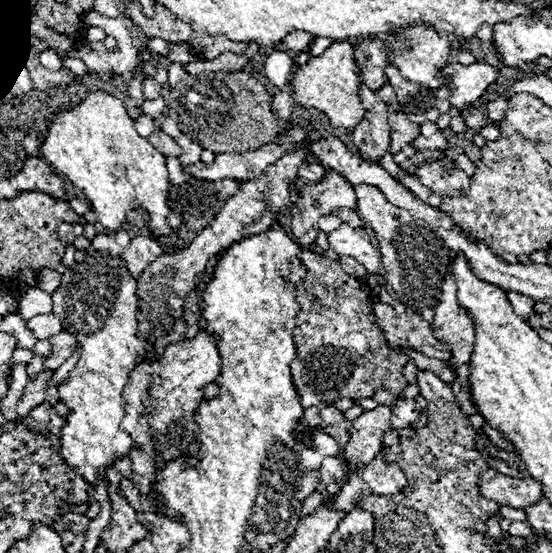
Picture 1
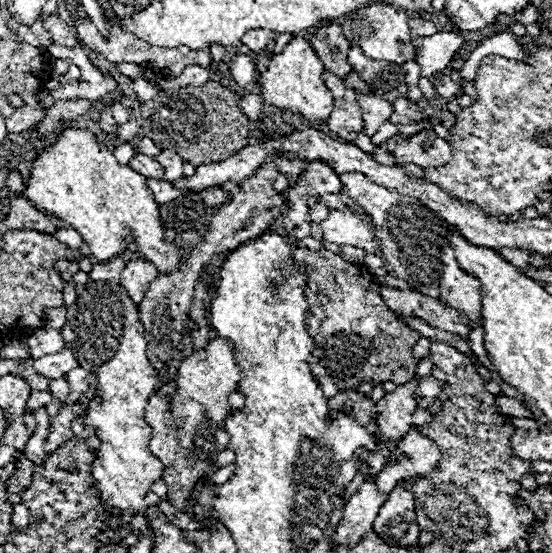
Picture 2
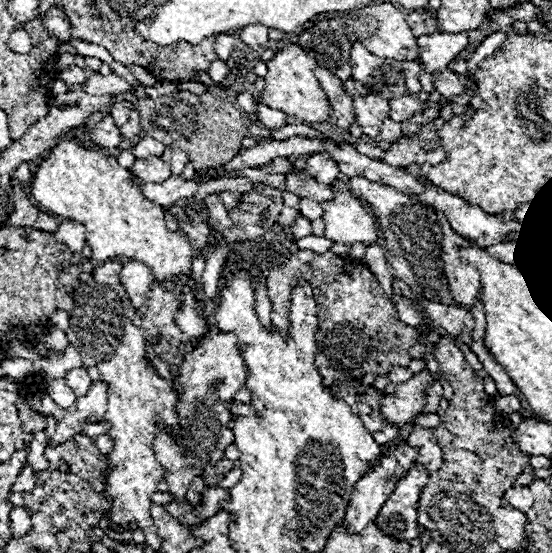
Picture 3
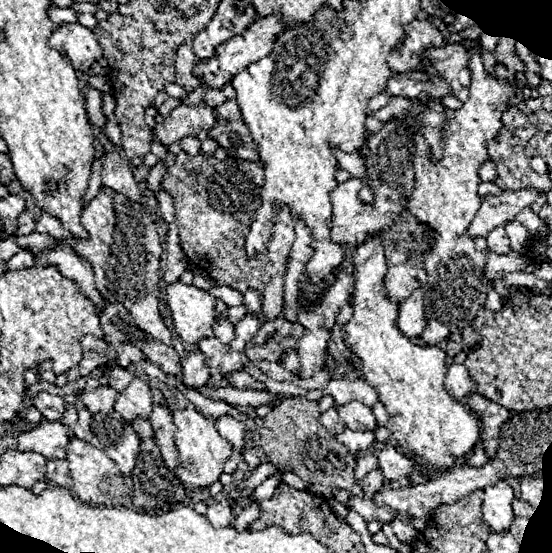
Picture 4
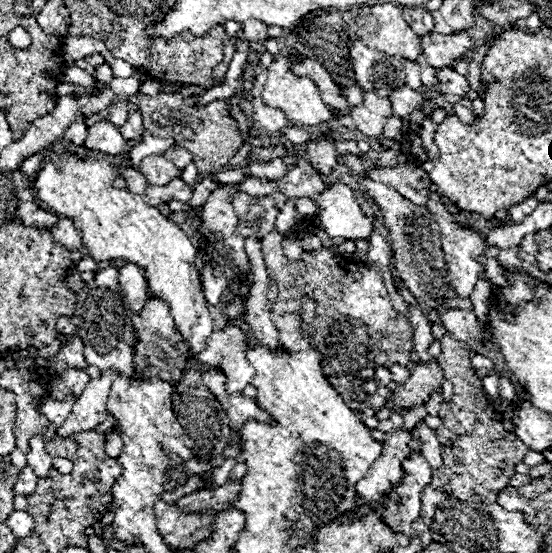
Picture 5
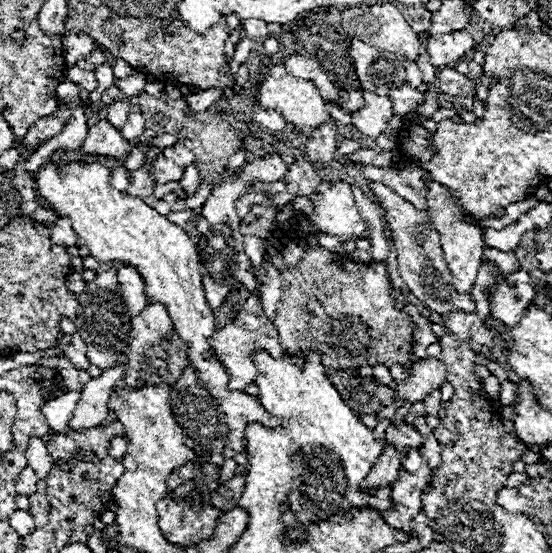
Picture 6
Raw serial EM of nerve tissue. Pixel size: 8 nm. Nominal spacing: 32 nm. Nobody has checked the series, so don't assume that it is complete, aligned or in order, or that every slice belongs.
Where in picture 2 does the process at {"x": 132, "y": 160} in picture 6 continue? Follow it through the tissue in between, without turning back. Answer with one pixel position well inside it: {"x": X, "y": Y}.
{"x": 147, "y": 146}

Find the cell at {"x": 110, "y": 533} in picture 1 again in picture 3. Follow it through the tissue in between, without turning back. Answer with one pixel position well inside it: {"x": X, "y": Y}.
{"x": 177, "y": 540}

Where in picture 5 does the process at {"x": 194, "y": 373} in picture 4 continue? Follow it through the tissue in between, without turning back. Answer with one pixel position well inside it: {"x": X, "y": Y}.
{"x": 321, "y": 154}

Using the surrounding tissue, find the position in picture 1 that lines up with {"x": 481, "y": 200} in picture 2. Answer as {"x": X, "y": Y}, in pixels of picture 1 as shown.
{"x": 491, "y": 235}

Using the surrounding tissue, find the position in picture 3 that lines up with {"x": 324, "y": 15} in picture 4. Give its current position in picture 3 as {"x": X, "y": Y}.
{"x": 314, "y": 540}

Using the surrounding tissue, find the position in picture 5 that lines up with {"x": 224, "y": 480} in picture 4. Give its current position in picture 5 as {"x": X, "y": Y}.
{"x": 260, "y": 67}

